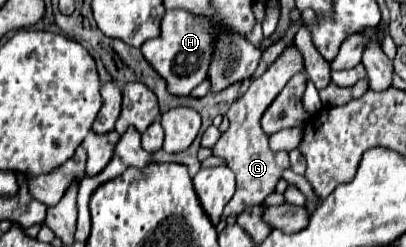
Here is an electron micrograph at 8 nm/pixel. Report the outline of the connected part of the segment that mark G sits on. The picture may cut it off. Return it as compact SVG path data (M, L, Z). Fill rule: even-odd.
M295 46L285 48L283 56L261 78L251 80L245 96L241 96L229 108L229 112L227 112L229 130L213 146L213 156L223 158L225 164L227 164L227 168L231 168L235 172L235 176L237 176L237 190L235 190L235 196L225 206L223 218L237 216L247 206L255 206L255 204L263 202L269 194L275 192L275 186L281 180L283 170L289 168L289 156L287 156L287 152L273 152L269 148L269 138L267 138L267 134L263 134L263 128L261 128L259 120L261 120L263 112L267 110L267 106L283 90L283 86L287 84L287 80L291 78L291 74L295 74L295 70L299 70L299 66L303 66L303 60L301 60L301 54L295 50Z

